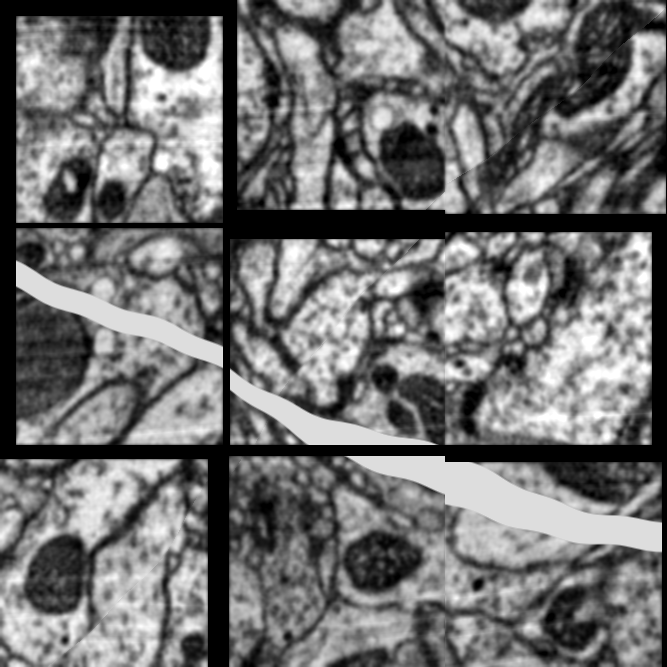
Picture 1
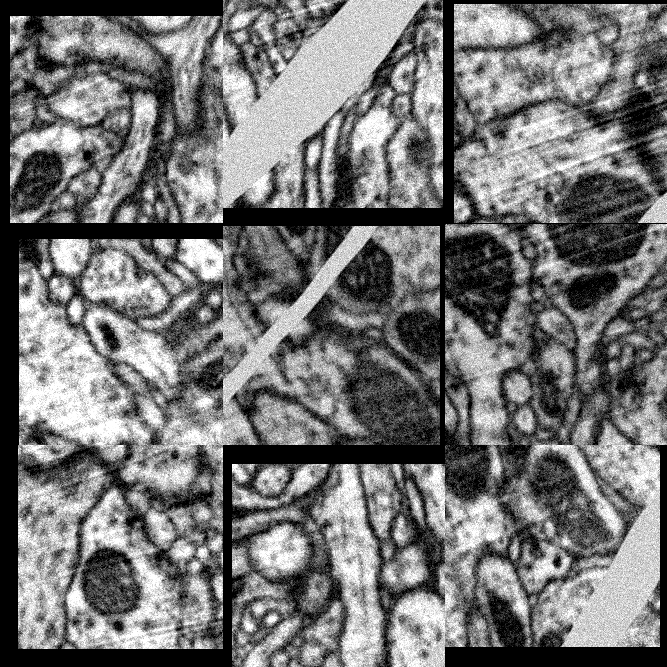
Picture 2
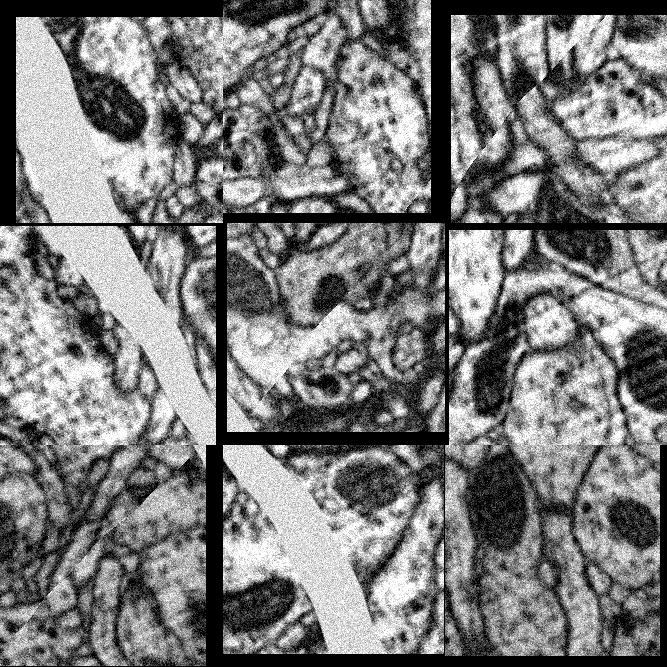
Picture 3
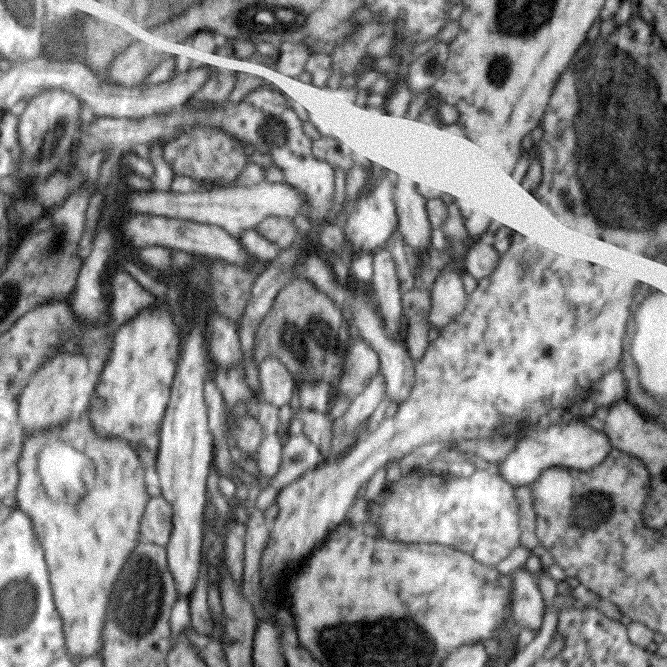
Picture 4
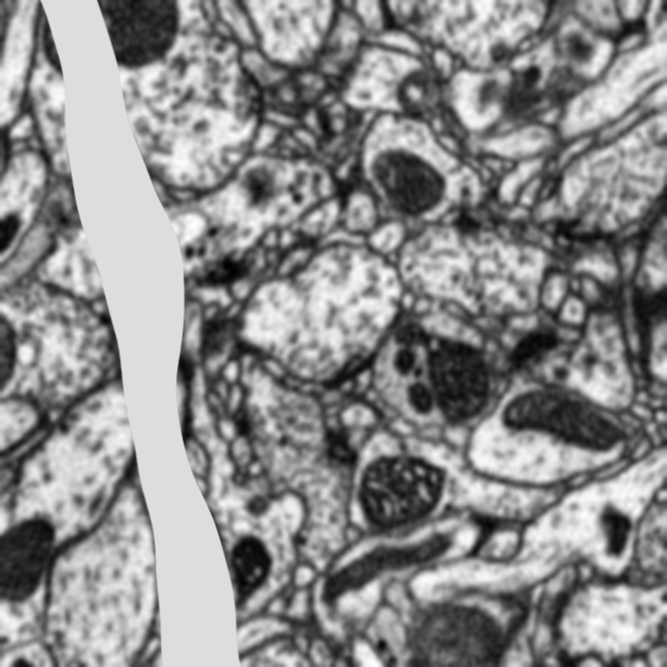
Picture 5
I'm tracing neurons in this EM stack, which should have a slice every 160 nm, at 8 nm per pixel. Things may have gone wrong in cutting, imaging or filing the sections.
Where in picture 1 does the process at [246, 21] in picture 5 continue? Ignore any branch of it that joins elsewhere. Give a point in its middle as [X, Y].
[304, 261]

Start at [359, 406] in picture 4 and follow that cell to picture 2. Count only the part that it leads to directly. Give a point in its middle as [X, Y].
[118, 339]

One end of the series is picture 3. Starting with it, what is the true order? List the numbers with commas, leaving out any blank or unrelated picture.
3, 4, 2, 1, 5

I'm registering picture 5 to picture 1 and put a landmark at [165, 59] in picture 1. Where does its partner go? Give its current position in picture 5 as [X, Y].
[128, 55]

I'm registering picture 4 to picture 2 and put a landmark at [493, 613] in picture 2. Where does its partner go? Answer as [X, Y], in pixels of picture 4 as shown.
[42, 180]

